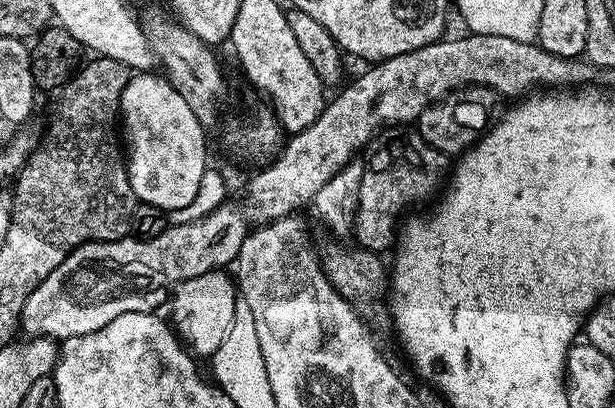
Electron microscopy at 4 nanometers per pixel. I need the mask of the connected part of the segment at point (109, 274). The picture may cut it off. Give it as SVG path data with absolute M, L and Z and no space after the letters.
M469 33L464 35L465 37L457 37L454 41L450 39L442 39L431 43L427 47L423 47L419 51L411 51L407 55L397 55L386 61L376 62L372 67L366 71L362 77L357 77L349 86L346 84L344 88L340 90L341 94L337 98L330 100L326 104L324 111L321 113L319 119L311 127L307 127L303 131L292 134L284 142L283 148L279 156L270 161L268 165L258 168L257 173L253 179L248 180L247 189L249 185L249 194L246 195L242 201L233 201L233 199L226 200L225 204L219 206L215 211L211 211L203 217L203 219L197 219L191 223L185 223L183 225L169 225L159 235L148 239L122 239L119 241L91 241L88 245L80 245L78 249L68 253L63 259L63 263L59 263L59 267L55 267L55 271L51 271L51 275L47 275L47 279L43 279L43 283L39 283L39 287L35 287L35 291L31 291L31 295L27 299L27 303L23 307L21 316L19 318L19 326L30 338L35 337L51 337L54 339L64 339L67 337L78 337L79 335L91 335L91 331L99 331L99 327L107 327L107 323L111 323L111 319L119 319L119 315L127 315L128 313L152 313L160 310L160 305L170 300L171 291L176 290L177 286L181 282L191 279L195 275L203 275L204 273L211 273L214 271L224 270L226 267L232 266L236 262L237 256L239 255L239 247L243 247L243 239L247 239L247 235L251 230L259 225L269 225L272 221L277 221L281 217L288 217L296 214L297 209L301 209L305 204L316 202L319 191L323 191L323 187L326 183L333 178L341 169L344 169L346 165L350 164L354 160L353 157L377 132L380 131L384 125L401 125L404 121L410 121L410 123L416 122L417 116L425 109L428 109L430 105L440 102L448 93L453 93L456 89L461 89L464 85L486 85L489 89L494 89L497 93L502 93L505 97L513 97L512 99L520 98L522 95L528 94L534 87L581 87L584 81L593 81L599 74L598 66L590 63L585 59L574 59L572 57L556 57L554 53L549 53L545 49L542 49L540 44L531 41L516 41L515 39L503 39L503 35L479 35L478 33Z

